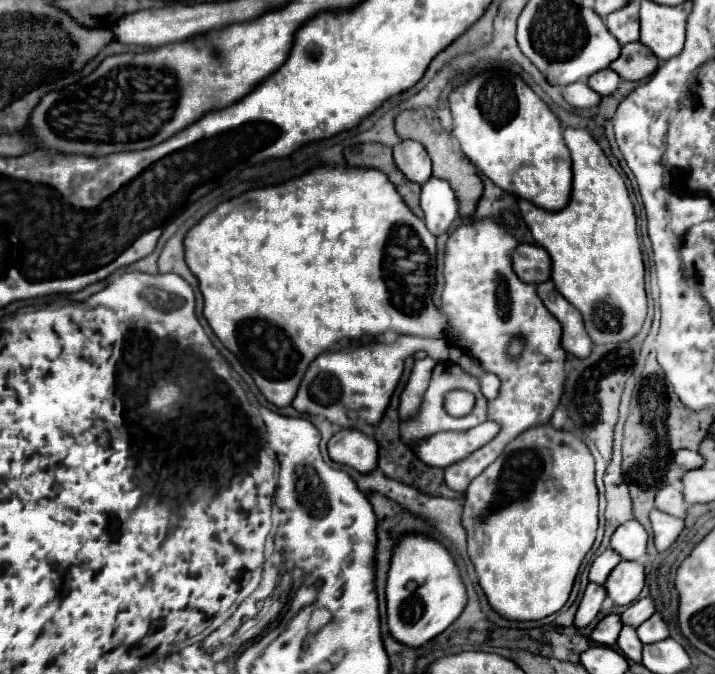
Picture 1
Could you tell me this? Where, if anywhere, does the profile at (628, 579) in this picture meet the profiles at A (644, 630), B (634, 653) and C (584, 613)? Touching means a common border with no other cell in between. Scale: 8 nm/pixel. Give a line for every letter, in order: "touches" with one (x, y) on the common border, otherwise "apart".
A: apart
B: apart
C: touches (606, 590)

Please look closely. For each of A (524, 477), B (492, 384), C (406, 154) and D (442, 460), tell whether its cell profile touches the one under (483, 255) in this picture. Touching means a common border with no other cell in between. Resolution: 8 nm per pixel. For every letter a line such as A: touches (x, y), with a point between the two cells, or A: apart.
A: touches (502, 452)
B: touches (500, 384)
C: apart
D: touches (482, 446)

